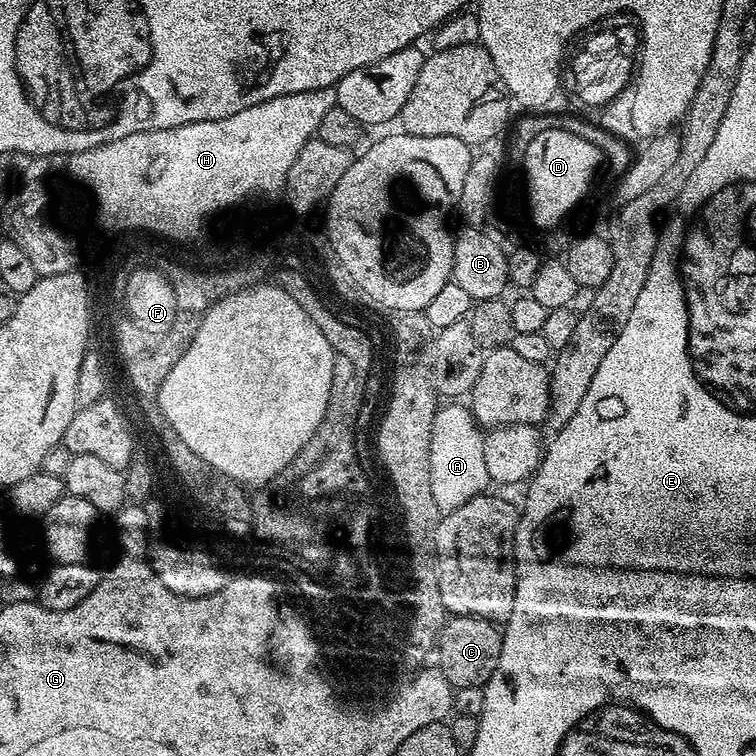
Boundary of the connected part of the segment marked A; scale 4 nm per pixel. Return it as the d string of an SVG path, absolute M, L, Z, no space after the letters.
M450 407L440 412L432 444L432 491L444 513L453 512L462 506L462 502L481 495L487 489L484 487L489 487L484 438L485 433L473 420L468 408Z

